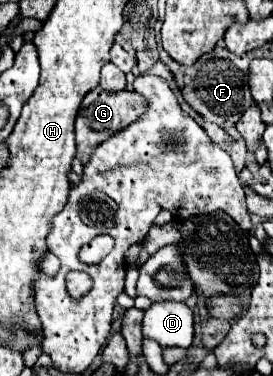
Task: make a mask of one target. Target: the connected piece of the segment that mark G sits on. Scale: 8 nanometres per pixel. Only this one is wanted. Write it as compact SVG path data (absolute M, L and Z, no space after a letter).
M101 86L93 88L81 102L79 118L77 118L77 158L81 164L87 164L91 154L97 146L101 146L109 136L117 134L119 130L127 128L131 122L137 122L141 114L147 112L147 102L141 94L121 90L121 92L107 92Z

